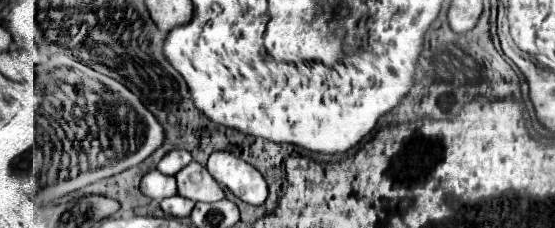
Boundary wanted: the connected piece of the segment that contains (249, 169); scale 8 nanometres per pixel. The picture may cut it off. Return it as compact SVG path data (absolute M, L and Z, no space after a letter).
M214 151L208 159L210 175L228 187L238 199L248 205L262 205L268 197L268 185L260 171L228 151Z

